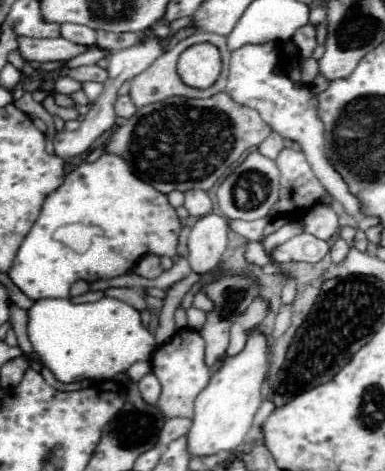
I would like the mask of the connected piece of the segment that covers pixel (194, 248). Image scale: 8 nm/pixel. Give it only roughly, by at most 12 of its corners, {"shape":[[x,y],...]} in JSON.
{"shape":[[208,213],[188,237],[194,273],[208,273],[228,247],[228,221]]}

